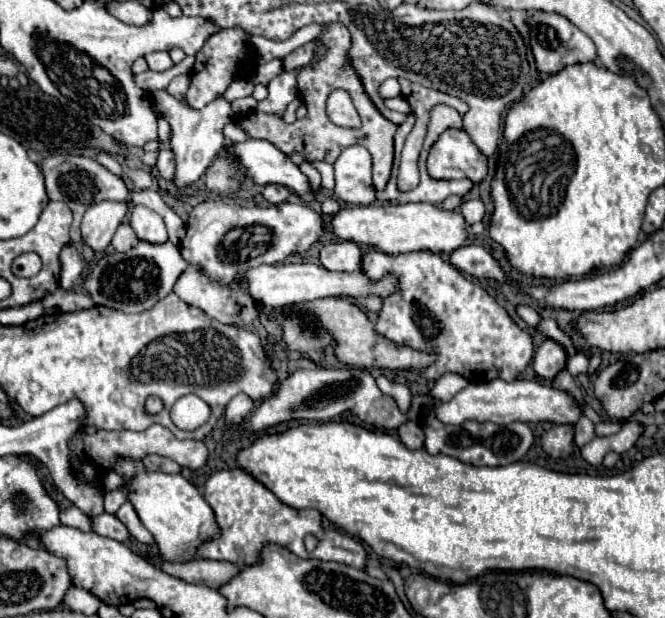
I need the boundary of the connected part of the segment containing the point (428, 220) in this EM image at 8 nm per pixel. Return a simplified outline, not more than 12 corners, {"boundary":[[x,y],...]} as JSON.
{"boundary":[[436,204],[342,208],[330,230],[386,254],[450,254],[468,240]]}

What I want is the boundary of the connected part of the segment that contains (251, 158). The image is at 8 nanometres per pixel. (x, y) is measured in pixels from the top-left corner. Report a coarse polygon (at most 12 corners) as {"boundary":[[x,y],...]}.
{"boundary":[[250,138],[232,152],[256,184],[282,184],[304,202],[318,190],[272,142]]}

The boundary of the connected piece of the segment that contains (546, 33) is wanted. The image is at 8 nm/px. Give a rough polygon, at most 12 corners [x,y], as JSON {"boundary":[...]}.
{"boundary":[[528,12],[536,68],[596,60],[594,42],[556,12]]}

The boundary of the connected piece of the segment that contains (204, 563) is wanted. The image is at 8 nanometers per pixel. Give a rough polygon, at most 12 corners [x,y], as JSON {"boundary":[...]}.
{"boundary":[[150,562],[176,578],[220,588],[240,572],[230,562]]}

